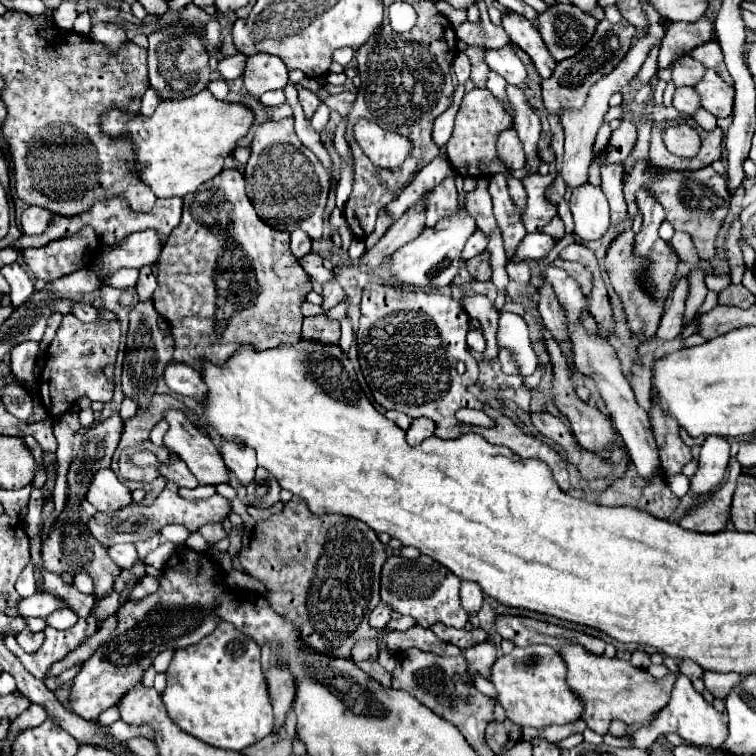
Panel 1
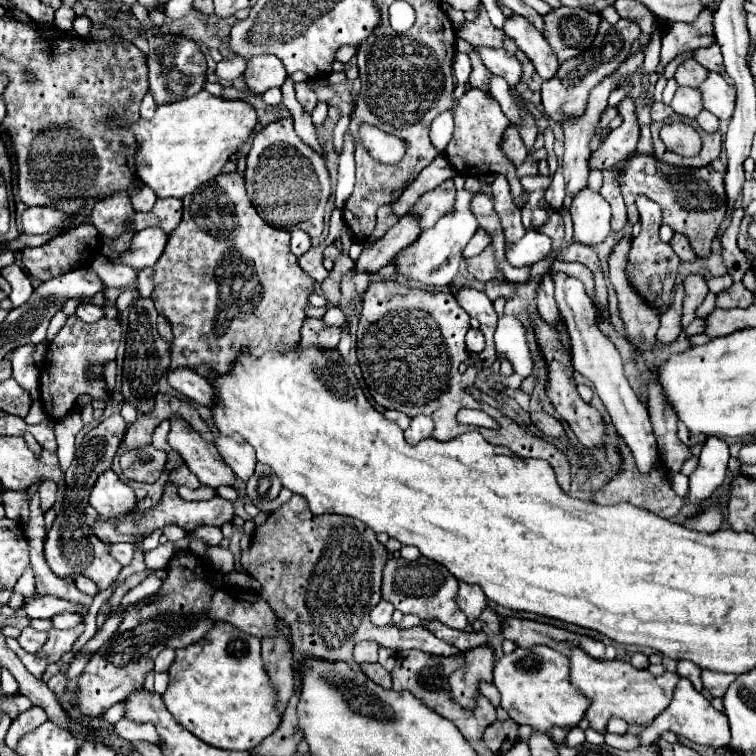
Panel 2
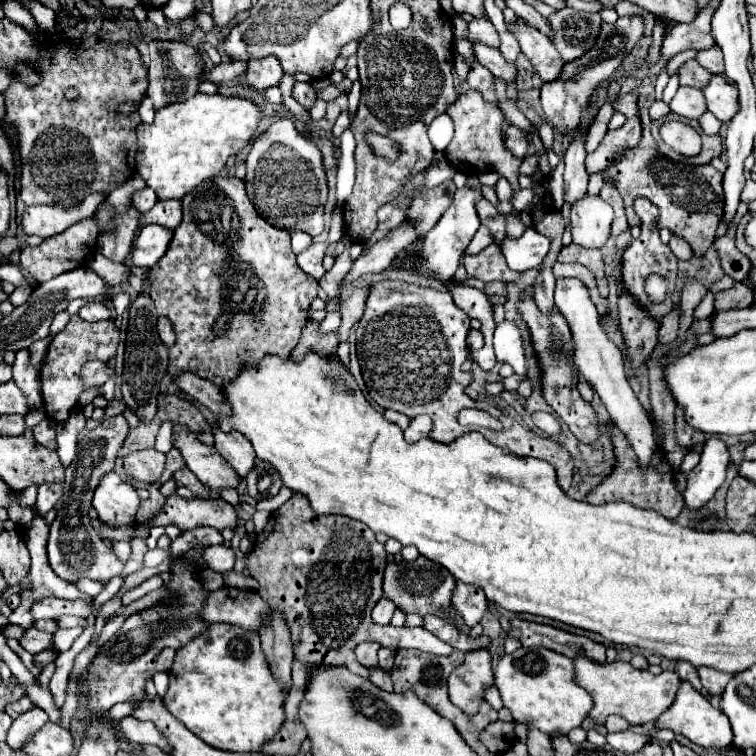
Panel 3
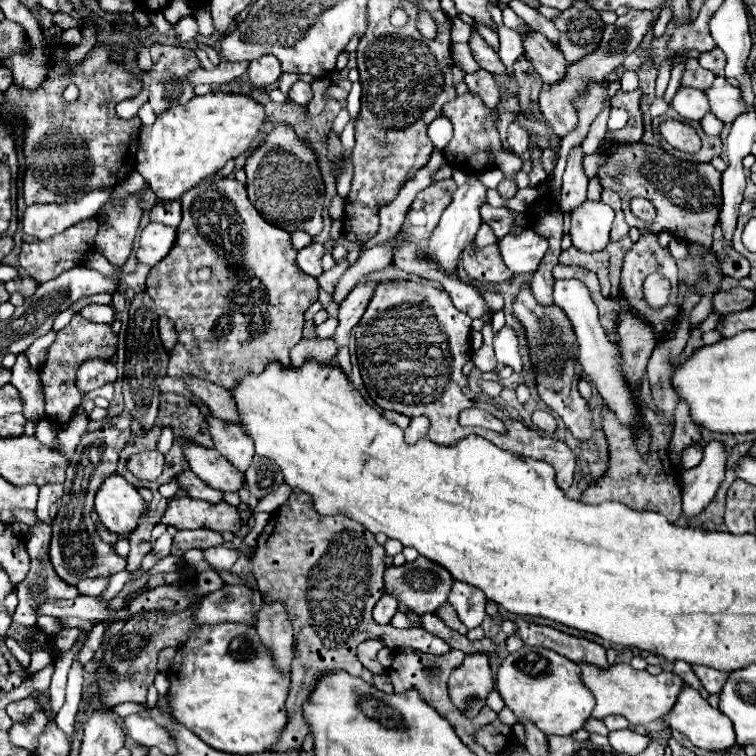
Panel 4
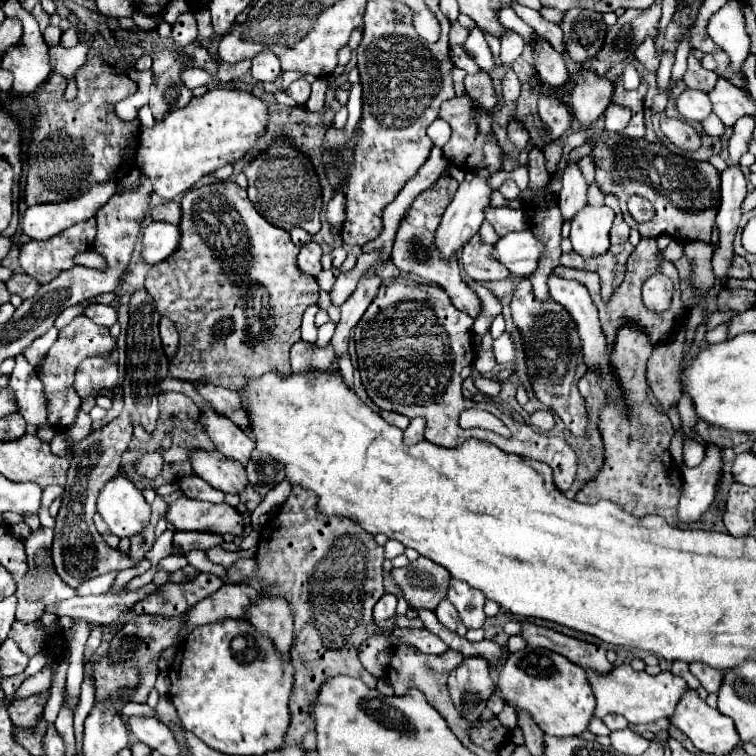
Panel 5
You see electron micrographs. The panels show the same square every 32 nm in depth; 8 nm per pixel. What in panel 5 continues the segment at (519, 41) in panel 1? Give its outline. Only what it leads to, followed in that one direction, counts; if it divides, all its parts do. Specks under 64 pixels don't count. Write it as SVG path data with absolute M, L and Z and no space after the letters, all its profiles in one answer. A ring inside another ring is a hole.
M542 38L538 40L538 46L532 48L532 56L536 60L534 68L544 84L548 84L550 88L564 88L568 84L570 76L564 68L564 62L560 60L560 56L556 56L556 52L552 52L552 48L548 48L548 44L544 44Z

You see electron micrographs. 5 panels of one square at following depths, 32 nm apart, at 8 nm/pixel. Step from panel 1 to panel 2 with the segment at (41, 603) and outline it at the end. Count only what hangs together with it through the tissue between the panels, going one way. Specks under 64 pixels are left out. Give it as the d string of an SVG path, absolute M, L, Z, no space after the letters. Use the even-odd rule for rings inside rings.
M38 596L38 598L28 598L24 602L24 610L30 618L52 618L54 614L82 614L80 604L72 604L68 600L60 600L54 596Z

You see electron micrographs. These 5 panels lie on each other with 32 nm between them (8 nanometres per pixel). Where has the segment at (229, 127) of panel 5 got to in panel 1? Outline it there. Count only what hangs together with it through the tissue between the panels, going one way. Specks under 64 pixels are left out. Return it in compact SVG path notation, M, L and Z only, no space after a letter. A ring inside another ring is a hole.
M202 90L184 100L164 100L152 118L142 114L128 116L114 108L102 116L104 132L110 136L132 136L140 178L158 198L182 198L220 174L226 156L236 150L240 138L248 134L252 122L254 112L248 106L238 102L222 102L214 98L210 90Z

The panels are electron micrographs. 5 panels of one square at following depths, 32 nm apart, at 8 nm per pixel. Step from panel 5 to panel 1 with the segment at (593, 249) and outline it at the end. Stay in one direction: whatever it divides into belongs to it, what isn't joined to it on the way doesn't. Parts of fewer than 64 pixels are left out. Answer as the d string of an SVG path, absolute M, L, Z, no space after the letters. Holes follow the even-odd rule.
M584 184L570 196L570 210L574 216L574 234L584 240L600 240L610 228L610 208L602 188Z

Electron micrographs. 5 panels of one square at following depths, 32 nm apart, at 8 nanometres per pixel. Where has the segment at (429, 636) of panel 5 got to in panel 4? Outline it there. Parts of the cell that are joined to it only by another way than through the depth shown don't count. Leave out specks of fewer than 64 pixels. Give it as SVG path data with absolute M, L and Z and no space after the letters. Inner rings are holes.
M292 490L288 502L284 502L268 520L266 528L262 530L256 550L252 554L252 570L258 582L260 594L266 602L280 600L286 604L290 612L290 620L294 626L294 660L292 660L292 688L288 694L288 726L282 732L280 744L272 748L274 752L286 752L292 748L300 748L304 736L310 732L306 718L302 716L302 704L310 698L316 682L324 674L334 672L348 672L352 676L360 676L368 684L372 684L372 672L368 672L356 658L356 648L360 642L368 638L382 638L386 647L390 649L412 648L428 654L448 654L450 646L440 640L438 636L430 634L424 628L410 628L398 630L394 626L380 626L372 618L372 608L384 594L384 548L374 540L374 534L368 532L362 524L346 516L322 516L314 510L312 496L302 490Z

